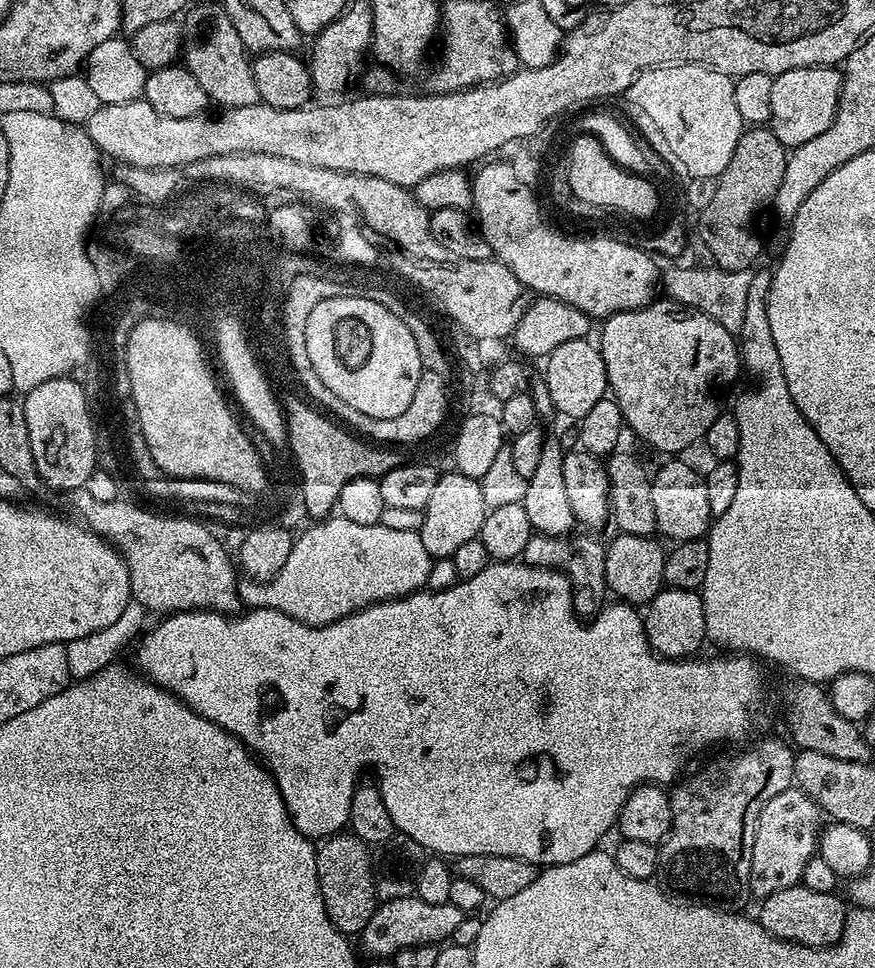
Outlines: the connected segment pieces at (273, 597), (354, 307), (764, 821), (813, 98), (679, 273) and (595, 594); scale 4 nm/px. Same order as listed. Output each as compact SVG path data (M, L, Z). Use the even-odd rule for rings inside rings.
M333 514L295 537L286 566L267 582L240 582L236 589L245 609L278 610L303 624L333 624L383 600L398 600L427 585L433 557L422 551L419 531L393 534L380 523L361 526ZM368 536L380 536L376 544Z
M356 294L326 298L326 302L314 306L306 318L306 354L310 356L315 373L326 382L326 390L354 406L357 414L370 414L370 418L398 418L398 414L403 414L406 406L410 406L410 398L414 398L414 390L418 390L421 372L425 371L410 326L406 326L402 318L390 314L377 300L360 298Z
M795 786L782 790L782 794L774 794L774 798L762 806L762 814L758 814L758 822L754 822L754 850L750 854L748 891L753 897L778 894L778 890L801 883L806 864L818 852L820 820L820 807Z
M836 66L818 68L795 68L774 77L770 86L770 118L768 124L772 133L791 150L818 138L834 122L836 107L840 101L840 91L844 77Z
M670 266L662 272L662 288L669 299L676 300L688 308L707 314L728 332L739 333L746 316L746 301L752 281L752 272L726 271L715 266Z
M534 534L530 538L530 542L526 542L526 550L522 557L523 563L534 566L535 568L554 568L561 572L568 579L572 587L572 604L575 606L577 613L581 617L588 618L593 615L601 607L600 599L606 596L608 592L608 583L606 582L606 547L605 541L599 540L599 535L584 534L588 536L576 536L577 534L569 534L566 536L541 536Z

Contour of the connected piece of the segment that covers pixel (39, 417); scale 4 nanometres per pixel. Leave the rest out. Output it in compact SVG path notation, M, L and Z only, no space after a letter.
M59 376L34 390L23 393L26 430L30 430L30 446L34 450L36 473L49 489L83 488L90 474L97 471L94 417L88 408L86 394L79 379Z

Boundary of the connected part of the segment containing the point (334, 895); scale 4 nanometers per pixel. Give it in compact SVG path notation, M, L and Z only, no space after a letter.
M348 830L337 832L335 836L325 836L316 844L318 886L322 890L326 914L338 931L349 938L364 931L378 903L376 879L372 876L373 859L369 845Z

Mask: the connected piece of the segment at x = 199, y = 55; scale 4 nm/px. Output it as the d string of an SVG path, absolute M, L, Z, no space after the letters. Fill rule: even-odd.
M223 3L196 4L187 9L182 16L184 46L182 49L183 67L194 74L194 79L206 90L209 101L220 108L237 108L238 106L254 106L260 103L258 85L254 83L252 60L242 38L238 38L238 30L234 30L234 22L230 22L230 14L226 14Z

